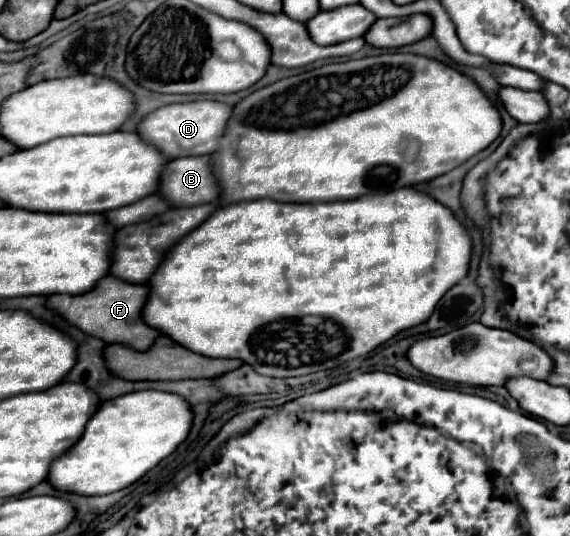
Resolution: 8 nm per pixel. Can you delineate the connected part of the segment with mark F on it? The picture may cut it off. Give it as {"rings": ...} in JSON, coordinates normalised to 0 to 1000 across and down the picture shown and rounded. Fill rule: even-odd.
{"rings":[[[198,513],[181,517],[167,539],[146,550],[89,550],[82,569],[104,580],[125,606],[135,606],[153,625],[174,629],[184,640],[219,640],[240,655],[258,655],[272,632],[282,625],[275,614],[261,610],[251,599],[251,569],[261,550],[261,532],[216,528]]]}

